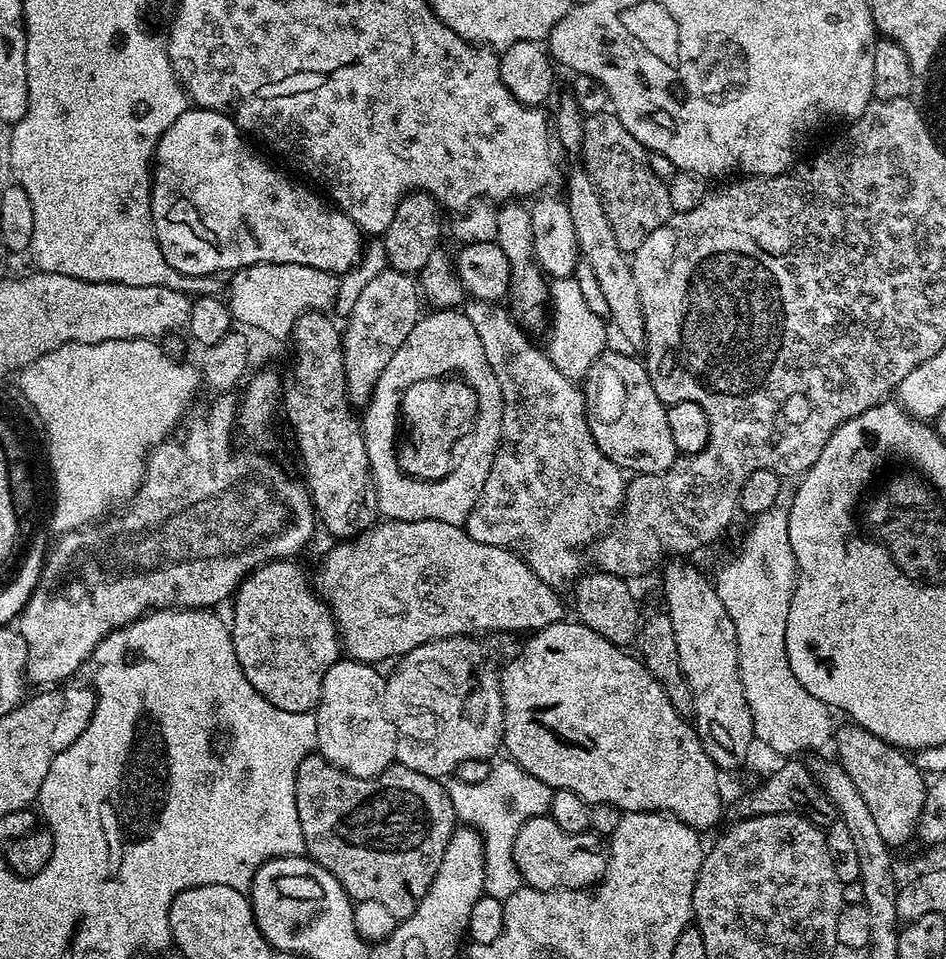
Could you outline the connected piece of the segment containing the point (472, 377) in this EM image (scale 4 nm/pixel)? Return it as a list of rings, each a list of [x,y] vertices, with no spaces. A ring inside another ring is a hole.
[[[436,310],[431,314],[425,315],[414,326],[414,330],[410,330],[410,334],[406,338],[406,342],[402,342],[402,346],[398,346],[398,354],[394,354],[394,358],[390,358],[390,366],[386,366],[384,376],[378,378],[376,388],[380,392],[380,396],[372,396],[372,401],[368,408],[372,411],[366,421],[370,424],[379,424],[384,420],[388,420],[388,433],[398,430],[398,418],[402,415],[402,409],[396,404],[380,404],[380,400],[403,400],[402,394],[410,394],[414,388],[420,388],[427,380],[436,380],[439,376],[461,376],[463,386],[470,386],[470,392],[480,398],[482,404],[482,414],[480,414],[480,428],[476,434],[476,450],[472,450],[472,460],[466,460],[462,466],[450,466],[444,474],[444,484],[446,494],[450,494],[452,498],[448,498],[448,502],[452,502],[452,518],[451,524],[463,525],[467,521],[468,516],[472,512],[476,500],[482,495],[482,486],[486,482],[486,474],[490,474],[490,466],[496,457],[496,451],[500,445],[500,431],[502,430],[502,406],[504,399],[502,398],[502,390],[498,390],[498,382],[494,378],[494,370],[490,366],[490,362],[486,362],[486,350],[482,350],[482,342],[475,332],[474,326],[470,326],[470,318],[466,318],[463,311],[460,310]]]

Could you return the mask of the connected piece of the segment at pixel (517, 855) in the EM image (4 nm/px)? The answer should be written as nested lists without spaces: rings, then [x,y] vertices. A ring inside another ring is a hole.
[[[544,815],[530,818],[518,832],[513,858],[527,887],[543,892],[588,890],[604,879],[608,869],[608,844],[591,831],[566,834],[558,822]]]

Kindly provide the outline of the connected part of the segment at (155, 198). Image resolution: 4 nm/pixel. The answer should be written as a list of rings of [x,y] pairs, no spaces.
[[[195,106],[174,118],[170,130],[162,134],[152,170],[152,221],[169,269],[194,276],[228,274],[251,264],[297,264],[337,274],[351,271],[366,247],[358,225],[327,199],[319,200],[310,189],[267,164],[247,142],[233,117]]]

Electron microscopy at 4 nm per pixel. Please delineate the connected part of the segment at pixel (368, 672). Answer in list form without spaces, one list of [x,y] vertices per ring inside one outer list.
[[[336,660],[322,680],[320,703],[314,709],[319,755],[358,778],[377,776],[396,758],[396,728],[384,704],[386,676],[380,671],[379,667],[363,664],[361,660]]]

